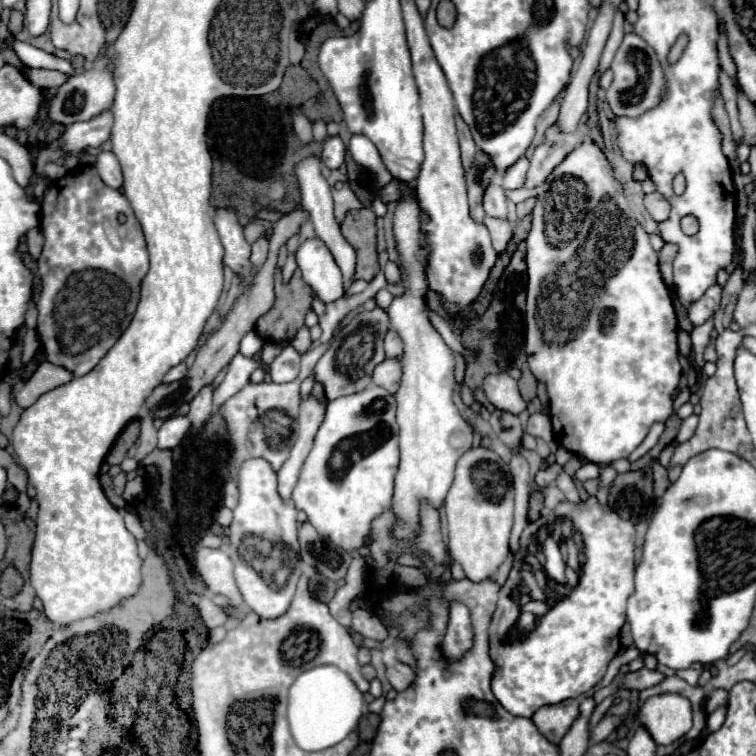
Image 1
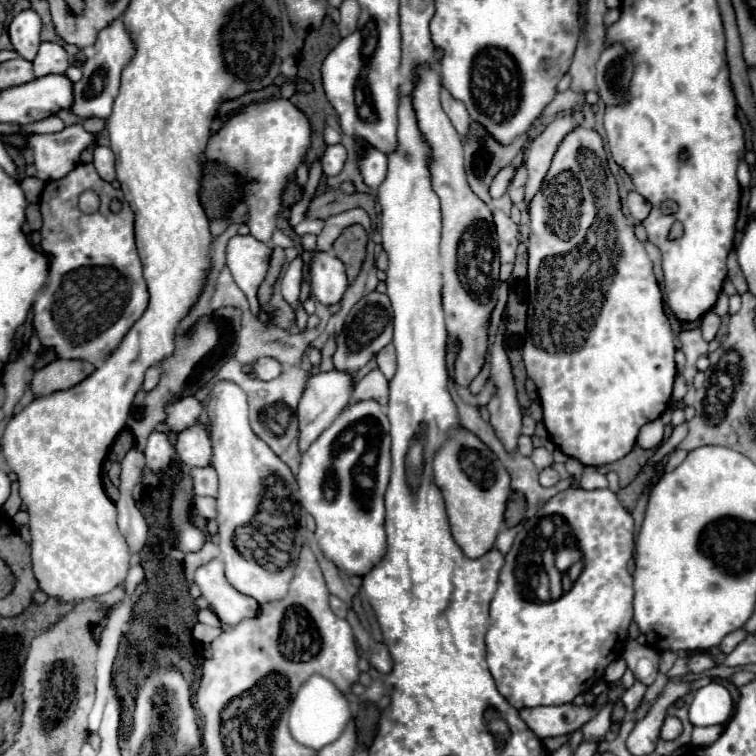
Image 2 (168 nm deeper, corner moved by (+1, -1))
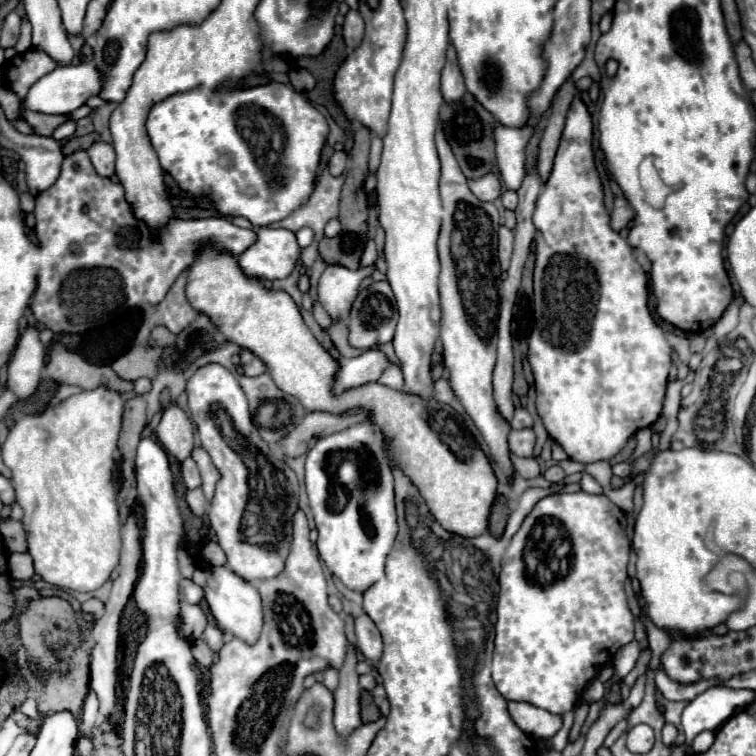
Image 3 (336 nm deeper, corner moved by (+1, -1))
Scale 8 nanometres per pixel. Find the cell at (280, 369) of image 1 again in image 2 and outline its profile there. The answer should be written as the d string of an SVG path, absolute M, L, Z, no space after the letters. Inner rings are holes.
M265 357L253 365L253 371L255 371L255 377L259 377L263 381L271 381L283 373L283 365L277 359Z

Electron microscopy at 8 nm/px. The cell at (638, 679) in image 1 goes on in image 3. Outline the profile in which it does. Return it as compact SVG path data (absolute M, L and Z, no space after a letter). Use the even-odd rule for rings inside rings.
M509 701L509 715L523 733L527 733L529 737L535 737L535 739L549 739L561 729L559 715L553 715L531 703Z

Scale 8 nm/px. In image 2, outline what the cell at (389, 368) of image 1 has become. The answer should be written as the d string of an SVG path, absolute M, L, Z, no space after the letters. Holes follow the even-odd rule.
M379 369L369 371L365 377L361 377L355 383L351 401L363 401L363 399L375 399L381 405L387 405L389 399L389 381L383 377Z

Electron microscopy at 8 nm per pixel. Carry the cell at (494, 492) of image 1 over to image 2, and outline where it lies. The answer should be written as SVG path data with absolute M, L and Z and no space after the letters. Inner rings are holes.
M457 429L435 453L435 481L443 489L445 509L455 543L469 559L483 557L495 547L495 539L505 521L507 499L511 495L509 473L499 457L471 431Z

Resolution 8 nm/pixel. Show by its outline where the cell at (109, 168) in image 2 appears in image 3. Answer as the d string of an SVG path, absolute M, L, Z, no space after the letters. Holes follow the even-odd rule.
M97 141L87 149L91 163L97 171L97 175L101 177L111 177L115 173L115 149L111 147L111 143L103 143Z

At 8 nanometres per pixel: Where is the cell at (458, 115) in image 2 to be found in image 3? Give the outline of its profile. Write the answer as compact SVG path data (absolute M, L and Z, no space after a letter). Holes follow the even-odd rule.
M449 45L447 49L447 65L441 75L441 91L445 101L457 101L465 93L465 81L463 81L463 73L461 73L453 45Z

